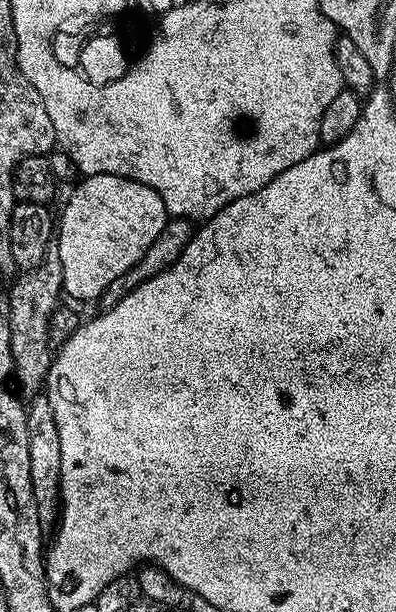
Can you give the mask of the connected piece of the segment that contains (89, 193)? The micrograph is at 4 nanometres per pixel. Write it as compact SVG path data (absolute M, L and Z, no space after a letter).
M120 175L83 176L82 182L70 193L66 206L62 209L62 217L56 221L56 244L62 268L62 291L66 297L81 303L97 302L101 298L104 287L113 283L124 271L128 271L140 259L144 259L144 251L156 243L156 235L164 231L168 220L168 210L164 199L152 187L134 181L130 177Z

